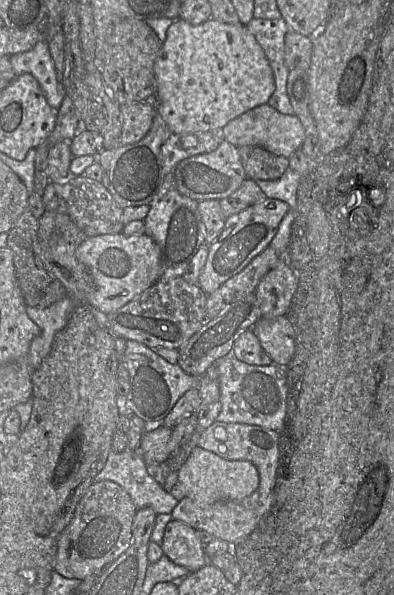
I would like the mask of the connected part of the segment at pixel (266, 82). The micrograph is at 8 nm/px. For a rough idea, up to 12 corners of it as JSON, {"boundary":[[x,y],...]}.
{"boundary":[[174,19],[154,62],[156,112],[207,132],[275,82],[246,25]]}

